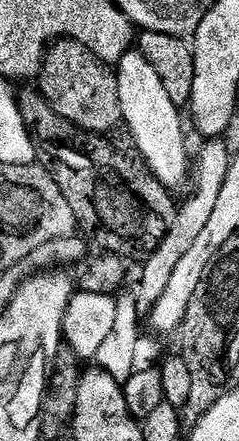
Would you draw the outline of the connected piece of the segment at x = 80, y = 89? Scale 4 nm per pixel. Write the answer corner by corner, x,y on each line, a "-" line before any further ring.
60,39
48,48
43,59
43,69
37,78
37,88
43,97
61,115
78,129
87,133
106,133
118,130
123,125
119,78
116,70
108,65
87,45
70,39

